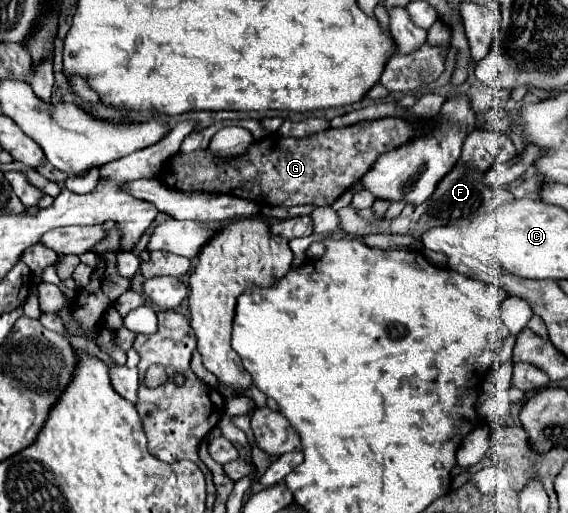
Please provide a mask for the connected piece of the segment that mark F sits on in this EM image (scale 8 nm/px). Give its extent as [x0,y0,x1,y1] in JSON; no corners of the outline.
[337,161,487,239]

